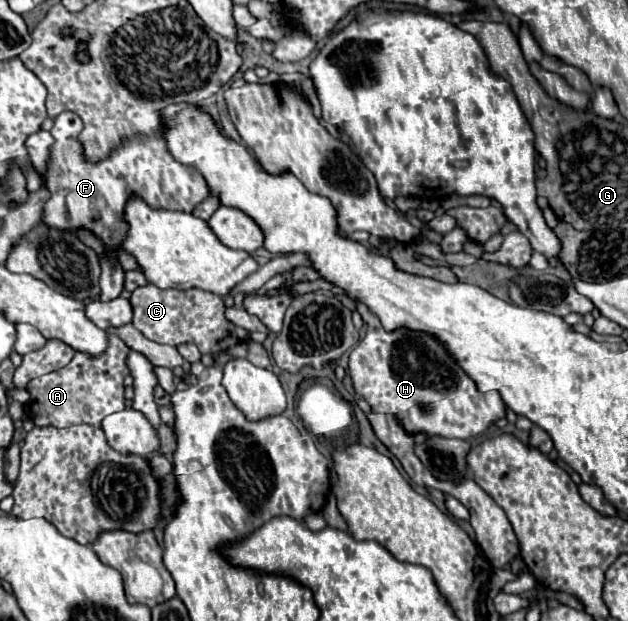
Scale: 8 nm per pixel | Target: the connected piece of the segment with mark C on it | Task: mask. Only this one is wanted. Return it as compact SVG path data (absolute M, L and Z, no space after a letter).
M151 283L137 287L129 303L133 307L133 327L139 329L147 339L163 343L163 345L181 345L181 343L195 343L201 353L215 353L217 351L217 367L223 367L231 357L225 355L223 351L227 347L233 347L237 341L247 341L249 343L249 353L247 359L253 365L259 367L269 367L269 355L263 349L261 343L249 341L249 333L231 321L225 319L223 315L223 299L215 293L207 293L201 289L159 289Z

